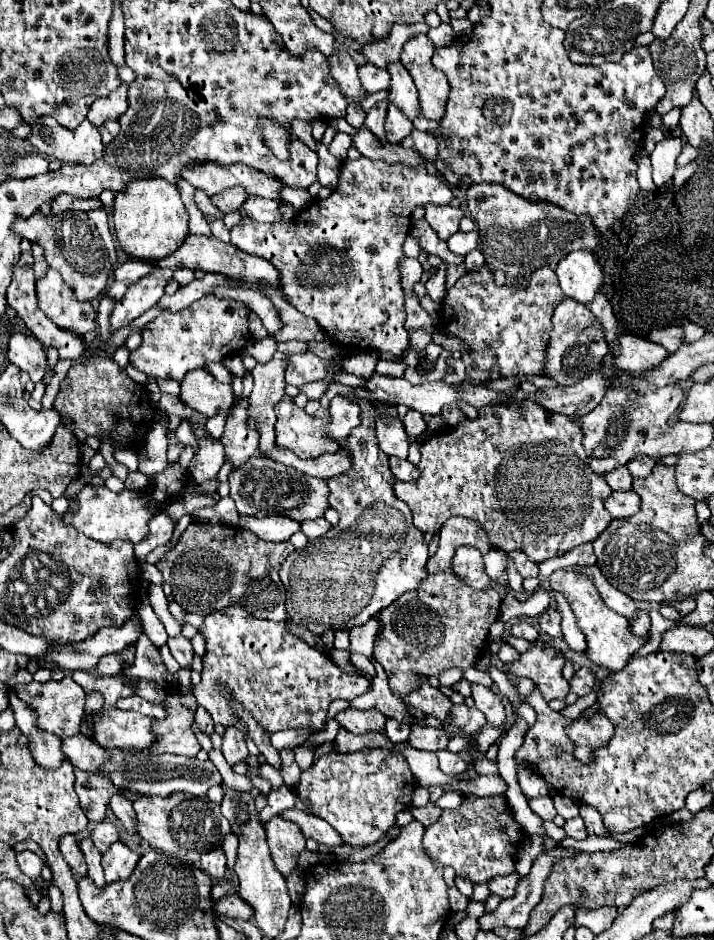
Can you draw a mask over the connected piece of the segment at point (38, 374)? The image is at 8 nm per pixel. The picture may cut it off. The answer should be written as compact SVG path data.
M11 333L7 357L21 371L27 371L33 383L39 383L43 379L45 367L47 367L45 349L43 349L43 345L33 335Z

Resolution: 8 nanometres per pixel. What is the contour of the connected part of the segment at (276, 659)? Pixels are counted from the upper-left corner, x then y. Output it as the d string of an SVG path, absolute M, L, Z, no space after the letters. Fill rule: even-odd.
M229 605L205 617L205 623L199 629L207 641L207 651L203 655L203 673L201 673L201 683L195 685L191 691L197 699L197 705L201 705L211 715L215 725L237 727L241 733L245 735L249 733L247 725L235 715L233 707L229 705L229 699L223 693L223 689L229 689L233 695L233 701L241 703L243 709L247 709L253 715L253 719L263 727L263 731L269 735L277 731L285 731L285 729L299 729L299 727L313 729L313 731L325 731L327 711L335 699L351 701L367 693L369 681L365 677L343 673L331 661L331 655L327 651L319 651L317 647L297 639L295 635L287 631L285 623L287 621L273 623L273 621L255 619L241 605Z

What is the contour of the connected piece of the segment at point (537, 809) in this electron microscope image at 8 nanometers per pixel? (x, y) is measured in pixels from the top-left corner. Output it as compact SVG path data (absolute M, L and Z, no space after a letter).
M549 795L547 797L527 797L527 801L529 801L529 807L533 809L533 813L539 815L543 821L553 821L553 817L557 815L553 799Z

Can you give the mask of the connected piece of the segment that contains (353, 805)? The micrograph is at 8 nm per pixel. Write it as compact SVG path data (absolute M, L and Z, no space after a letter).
M365 747L357 753L327 753L321 759L315 759L313 765L301 773L295 789L301 799L311 803L313 813L333 825L349 845L365 847L385 837L395 825L395 815L399 811L411 809L417 779L401 751Z

